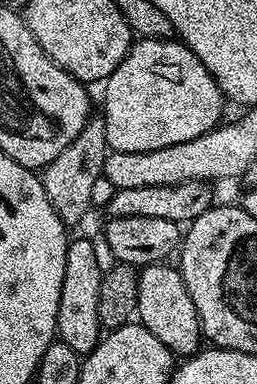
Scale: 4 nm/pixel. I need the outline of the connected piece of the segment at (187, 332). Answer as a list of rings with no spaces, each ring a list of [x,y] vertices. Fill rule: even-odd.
[[[171,263],[145,265],[138,270],[139,286],[137,287],[138,324],[144,325],[176,358],[186,359],[198,353],[204,344],[203,328],[197,315],[197,307],[193,307],[193,295],[189,295],[189,287],[185,287],[185,279],[178,268]]]

